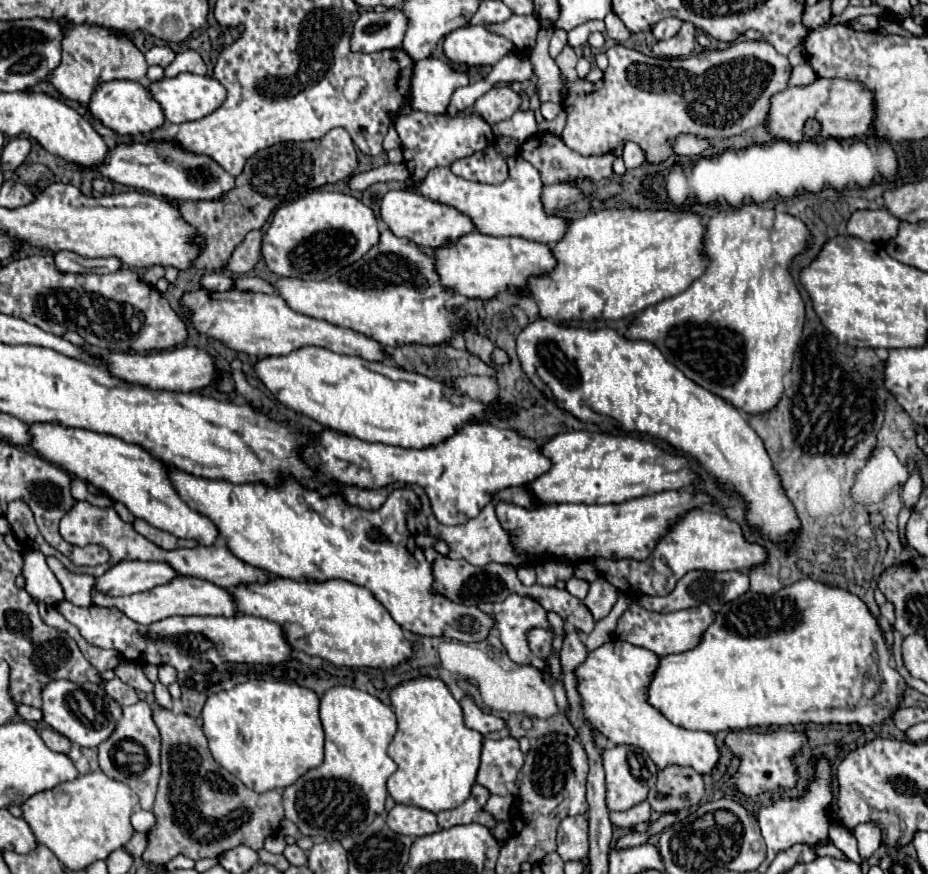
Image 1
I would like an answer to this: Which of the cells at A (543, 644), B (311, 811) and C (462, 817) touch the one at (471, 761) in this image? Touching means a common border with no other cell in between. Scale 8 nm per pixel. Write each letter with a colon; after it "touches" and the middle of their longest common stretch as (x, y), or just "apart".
A: apart
B: touches (387, 750)
C: touches (459, 804)

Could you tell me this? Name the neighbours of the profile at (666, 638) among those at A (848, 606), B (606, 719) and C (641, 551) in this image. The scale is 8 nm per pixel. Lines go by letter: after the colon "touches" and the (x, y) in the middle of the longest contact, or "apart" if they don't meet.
A: touches (696, 645)
B: touches (639, 646)
C: apart

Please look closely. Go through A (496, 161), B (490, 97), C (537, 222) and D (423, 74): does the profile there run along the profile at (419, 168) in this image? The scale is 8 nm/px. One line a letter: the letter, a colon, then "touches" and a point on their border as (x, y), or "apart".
A: touches (473, 153)
B: touches (481, 117)
C: touches (429, 172)
D: touches (428, 113)

